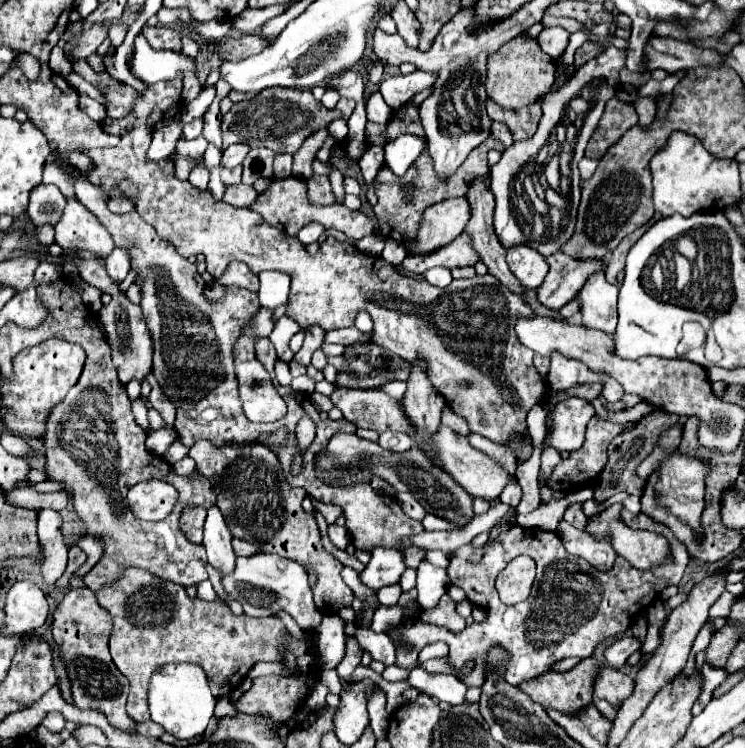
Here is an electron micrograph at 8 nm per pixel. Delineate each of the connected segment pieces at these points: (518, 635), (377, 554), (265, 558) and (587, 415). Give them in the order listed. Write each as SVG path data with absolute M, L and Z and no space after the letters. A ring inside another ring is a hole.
M621 510L621 520L633 530L649 530L667 538L669 559L665 565L639 570L625 558L617 556L613 568L603 572L593 568L583 558L569 554L557 532L521 528L517 524L505 524L501 528L501 534L497 538L491 538L483 548L473 548L471 544L467 544L455 550L447 568L449 584L463 588L469 602L473 602L475 606L485 606L489 614L487 620L481 624L471 624L457 634L443 626L405 620L399 628L395 628L395 632L399 632L399 636L407 640L411 650L397 648L397 664L405 668L417 668L417 656L421 648L427 642L443 640L449 646L449 662L455 668L463 668L469 660L477 662L475 670L467 676L461 676L461 680L468 687L481 687L486 680L487 655L491 648L499 646L509 654L505 680L517 686L523 680L531 680L535 676L541 676L543 672L549 672L551 666L563 658L589 658L599 642L611 636L619 636L631 626L631 620L645 596L649 606L666 586L677 585L689 562L685 546L671 534L667 526L649 520L645 514L631 514L629 510ZM519 554L529 554L537 562L537 578L533 580L531 596L527 600L505 606L495 590L495 578L507 566L507 562L517 558Z
M373 546L373 558L361 572L361 582L371 590L379 590L383 586L397 584L401 574L407 570L403 552L385 546Z
M259 552L249 558L237 558L235 572L223 576L223 588L235 600L241 602L247 616L263 618L275 614L277 610L285 610L289 616L295 618L299 628L305 632L311 632L321 624L323 614L313 604L311 588L307 584L307 572L301 564L293 560L265 552Z
M567 398L559 402L553 412L551 436L545 440L545 446L553 446L559 452L579 450L585 440L585 426L593 414L595 408L583 398Z

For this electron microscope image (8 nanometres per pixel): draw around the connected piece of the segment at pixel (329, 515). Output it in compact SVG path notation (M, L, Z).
M309 495L311 498L314 508L323 515L327 524L333 524L342 515L342 509L334 504L324 504L323 502L317 500L313 496Z

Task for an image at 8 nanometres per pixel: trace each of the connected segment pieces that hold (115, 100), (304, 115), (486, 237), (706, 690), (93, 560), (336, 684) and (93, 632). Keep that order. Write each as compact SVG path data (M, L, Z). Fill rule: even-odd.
M85 59L72 64L72 71L79 72L87 82L91 82L105 98L105 110L111 118L123 118L135 98L135 88L111 78L107 72L95 72Z
M283 88L283 92L279 90L279 92L271 94L271 120L263 120L263 116L261 116L261 112L259 112L257 106L253 110L255 120L249 120L247 116L243 116L241 120L239 118L223 120L221 122L221 130L223 130L223 146L221 148L225 150L231 144L247 144L251 148L261 148L261 146L269 148L275 154L285 154L285 152L287 154L295 154L307 136L311 136L313 132L317 132L321 128L327 128L337 118L345 118L347 120L351 116L353 108L355 108L353 100L341 98L333 110L327 110L319 100L315 100L315 96L309 90ZM273 98L277 98L277 100L273 100ZM263 126L269 128L269 134L265 134L265 136L263 134L249 134L249 132L261 130Z
M485 178L475 180L471 192L467 192L467 202L471 206L471 220L465 226L465 232L473 238L473 246L481 256L481 262L489 268L489 274L499 278L507 288L513 288L515 294L523 294L523 286L513 278L505 262L505 248L499 244L493 230L493 208L495 198L485 190Z
M704 662L702 666L702 675L702 692L698 698L698 704L695 703L692 708L693 717L699 715L706 705L711 701L713 691L724 682L728 672L724 667L720 669L711 669L709 665Z
M90 534L81 535L77 545L87 555L87 560L84 565L75 572L80 579L83 579L83 577L100 561L104 549L100 541Z
M323 670L321 672L321 680L322 684L329 687L330 693L332 694L339 694L342 690L342 684L340 682L340 678L335 672L336 670Z
M85 586L71 588L67 592L67 596L63 598L63 602L57 606L57 610L53 612L53 638L59 644L59 650L63 654L63 660L65 660L69 678L71 678L75 706L83 708L83 710L99 710L107 716L111 726L131 732L131 730L135 730L135 722L125 712L125 702L129 696L129 680L115 668L113 660L111 660L109 644L107 644L109 634L111 634L111 616L107 616L107 612L103 608L99 608L95 594Z

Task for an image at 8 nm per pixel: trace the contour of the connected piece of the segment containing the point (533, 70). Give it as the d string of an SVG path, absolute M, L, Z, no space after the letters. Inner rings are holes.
M517 36L503 44L497 52L487 58L487 76L485 90L487 94L505 108L523 108L537 102L555 79L555 64L553 60L539 48L535 38ZM543 74L543 76L541 76Z

